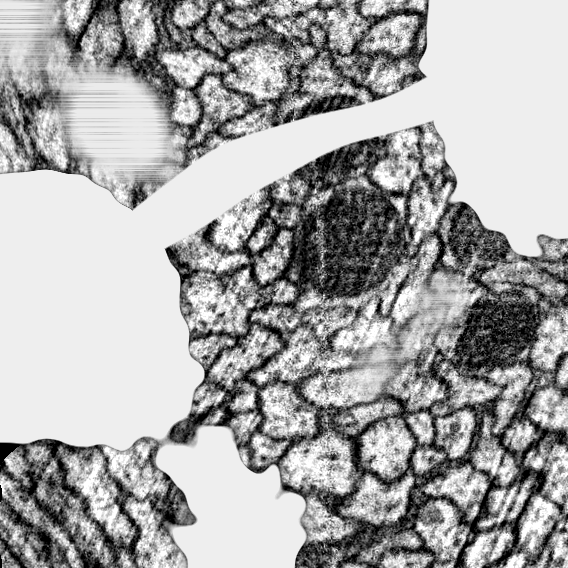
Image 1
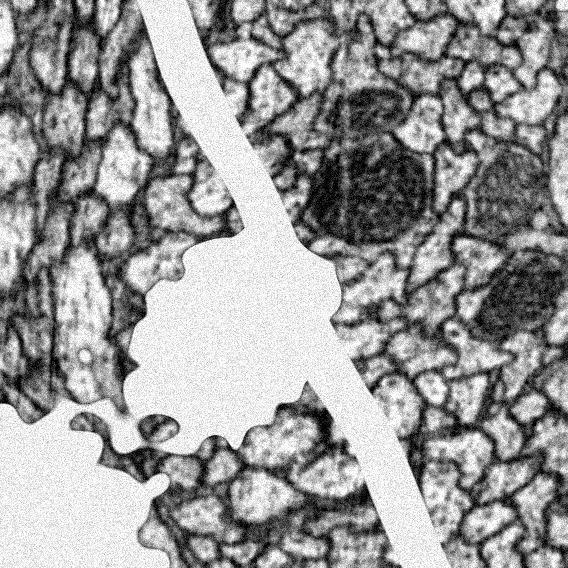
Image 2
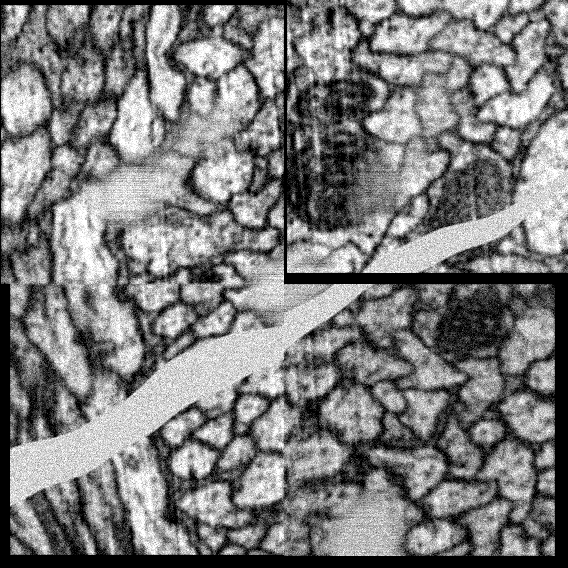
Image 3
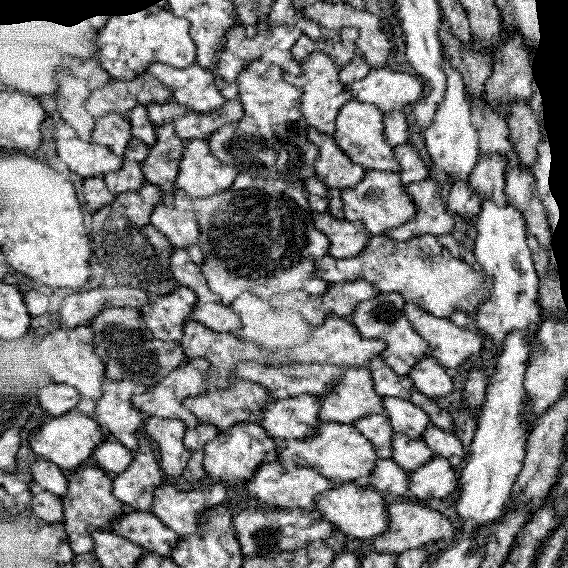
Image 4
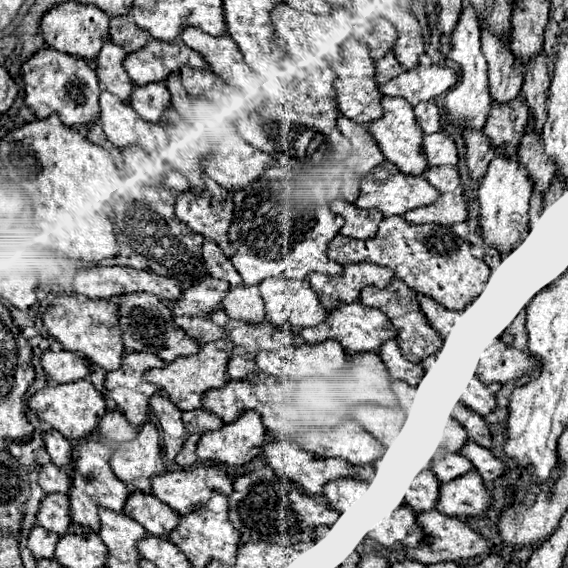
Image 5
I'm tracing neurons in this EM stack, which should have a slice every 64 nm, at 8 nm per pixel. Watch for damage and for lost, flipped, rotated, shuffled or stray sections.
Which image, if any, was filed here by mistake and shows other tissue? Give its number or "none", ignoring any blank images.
none

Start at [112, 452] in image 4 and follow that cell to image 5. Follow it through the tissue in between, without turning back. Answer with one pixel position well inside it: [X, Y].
[113, 427]

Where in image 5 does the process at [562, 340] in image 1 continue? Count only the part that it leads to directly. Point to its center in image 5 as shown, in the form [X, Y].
[85, 326]

